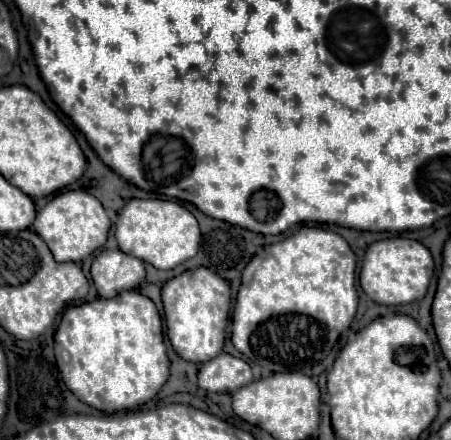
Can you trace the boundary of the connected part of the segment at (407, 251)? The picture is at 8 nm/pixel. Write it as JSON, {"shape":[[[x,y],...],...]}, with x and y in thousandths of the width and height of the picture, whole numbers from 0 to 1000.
{"shape":[[[871,539],[818,557],[800,602],[796,643],[800,657],[840,693],[898,693],[942,675],[956,625],[960,625],[956,570],[929,548]]]}

